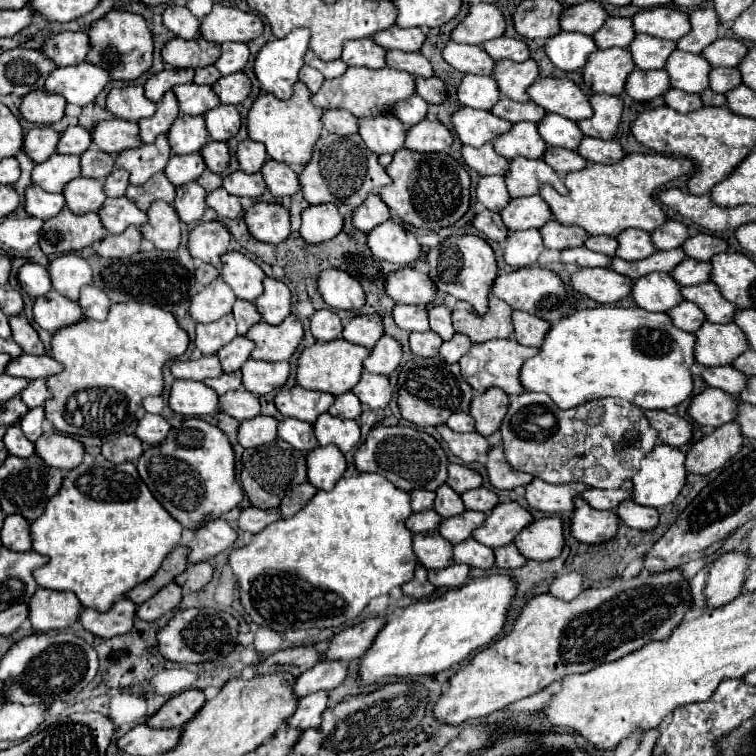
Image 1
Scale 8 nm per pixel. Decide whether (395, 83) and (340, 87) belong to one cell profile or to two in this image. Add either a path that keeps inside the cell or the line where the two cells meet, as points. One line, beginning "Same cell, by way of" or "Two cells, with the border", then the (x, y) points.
Same cell, by way of (368, 87)

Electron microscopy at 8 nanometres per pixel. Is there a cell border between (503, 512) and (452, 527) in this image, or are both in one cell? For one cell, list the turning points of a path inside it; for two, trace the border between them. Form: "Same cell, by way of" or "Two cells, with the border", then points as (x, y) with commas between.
Two cells, with the border (472, 537), (473, 532), (477, 528), (479, 528), (479, 526), (481, 526), (483, 522), (486, 522), (486, 513)

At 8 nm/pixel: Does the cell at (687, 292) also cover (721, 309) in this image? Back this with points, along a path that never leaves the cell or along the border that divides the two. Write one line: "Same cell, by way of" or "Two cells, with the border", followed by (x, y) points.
Same cell, by way of (699, 292)

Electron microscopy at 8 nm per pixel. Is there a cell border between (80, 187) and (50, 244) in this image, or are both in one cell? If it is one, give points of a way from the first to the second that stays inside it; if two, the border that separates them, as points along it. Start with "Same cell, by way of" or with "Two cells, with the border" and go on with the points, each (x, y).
Two cells, with the border (66, 207), (71, 212), (73, 212), (73, 214), (81, 215), (86, 213), (97, 212)

